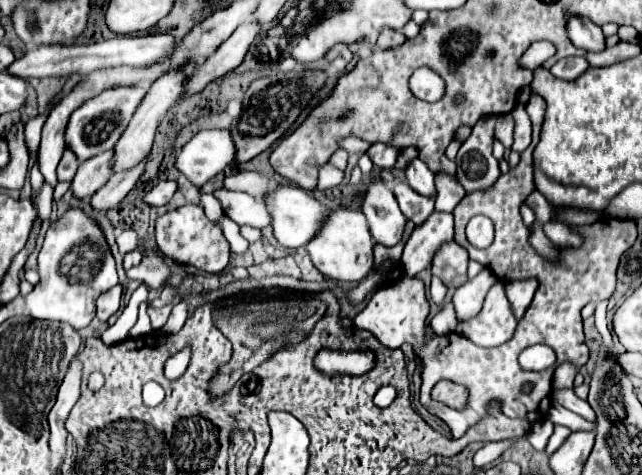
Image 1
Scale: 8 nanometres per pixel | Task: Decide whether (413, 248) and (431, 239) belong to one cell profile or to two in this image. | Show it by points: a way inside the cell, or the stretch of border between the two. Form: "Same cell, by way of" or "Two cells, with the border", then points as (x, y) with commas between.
Same cell, by way of (422, 234)

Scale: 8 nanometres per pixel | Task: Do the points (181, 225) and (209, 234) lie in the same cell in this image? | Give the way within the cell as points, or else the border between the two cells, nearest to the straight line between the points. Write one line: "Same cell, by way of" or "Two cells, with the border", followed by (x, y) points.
Same cell, by way of (195, 228)

